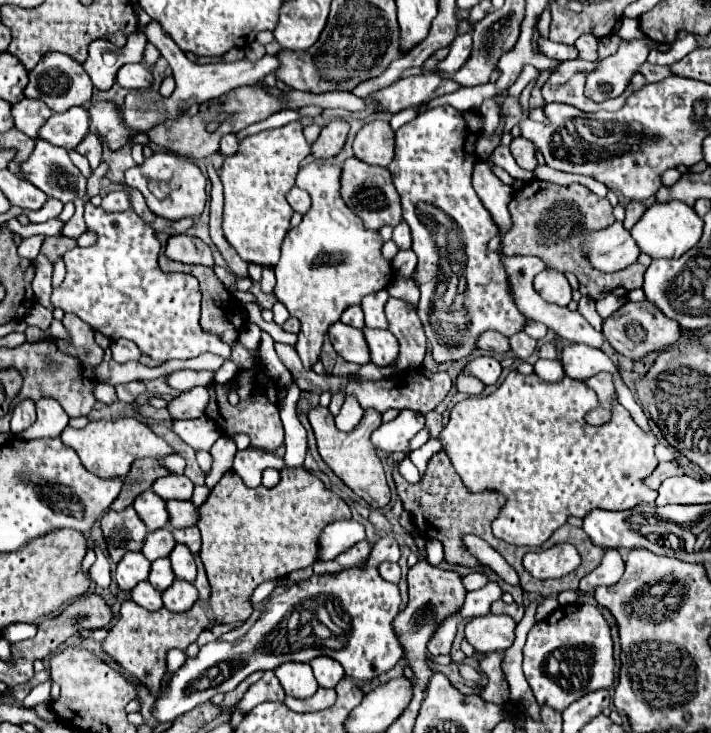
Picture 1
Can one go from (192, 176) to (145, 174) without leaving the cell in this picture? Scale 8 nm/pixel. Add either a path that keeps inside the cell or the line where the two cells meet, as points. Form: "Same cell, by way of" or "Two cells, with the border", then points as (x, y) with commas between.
Same cell, by way of (168, 161)

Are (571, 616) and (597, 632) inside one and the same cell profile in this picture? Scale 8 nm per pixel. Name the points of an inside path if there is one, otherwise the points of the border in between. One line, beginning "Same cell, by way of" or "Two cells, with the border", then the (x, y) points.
Same cell, by way of (582, 626)

